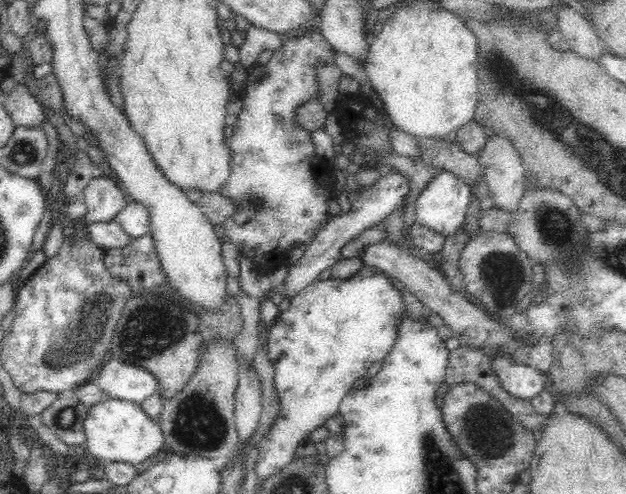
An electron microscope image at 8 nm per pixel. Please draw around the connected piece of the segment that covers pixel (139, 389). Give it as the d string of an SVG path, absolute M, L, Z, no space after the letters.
M109 356L92 380L112 399L141 404L157 392L158 382L148 370Z

